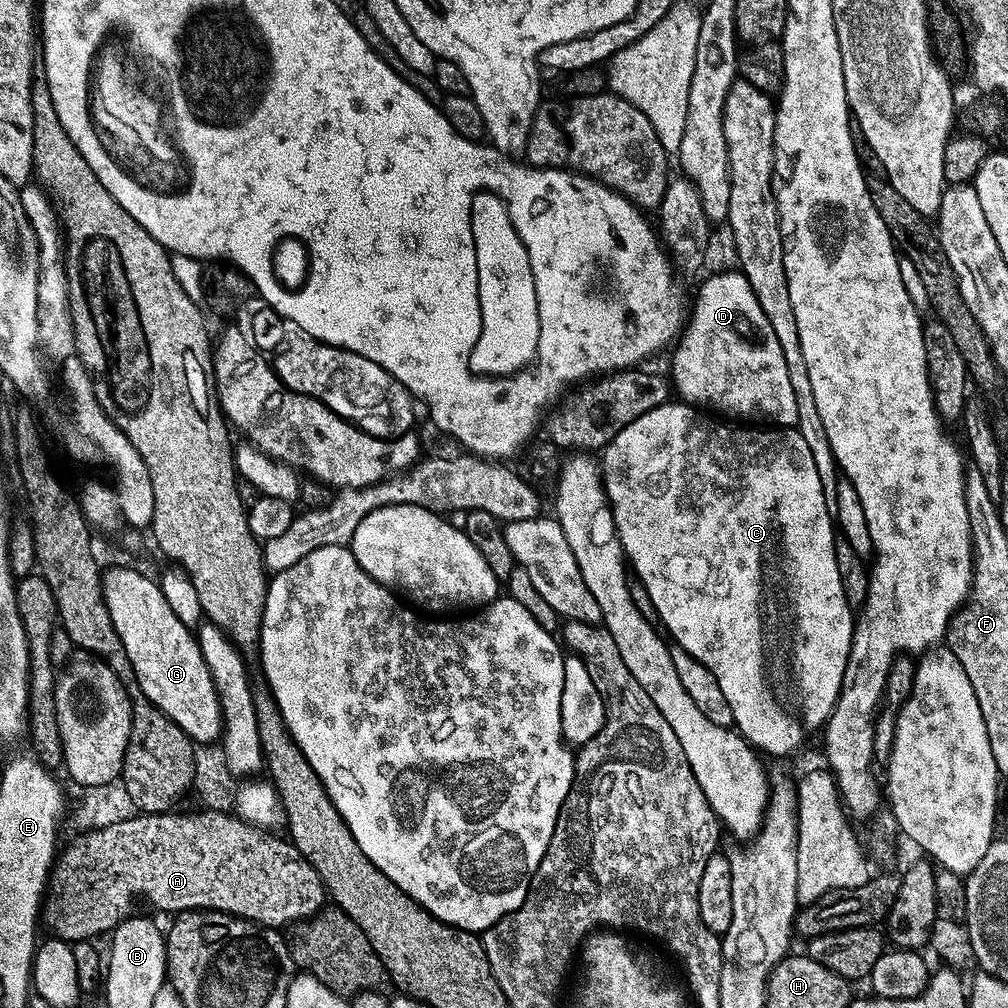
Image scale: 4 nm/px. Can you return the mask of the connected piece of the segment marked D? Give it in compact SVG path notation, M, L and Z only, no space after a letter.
M741 271L718 274L703 284L675 352L672 382L677 395L691 407L708 410L712 406L732 416L756 418L764 420L758 422L784 428L795 429L799 425L797 394L791 385L782 346L766 312L762 310L755 290Z

